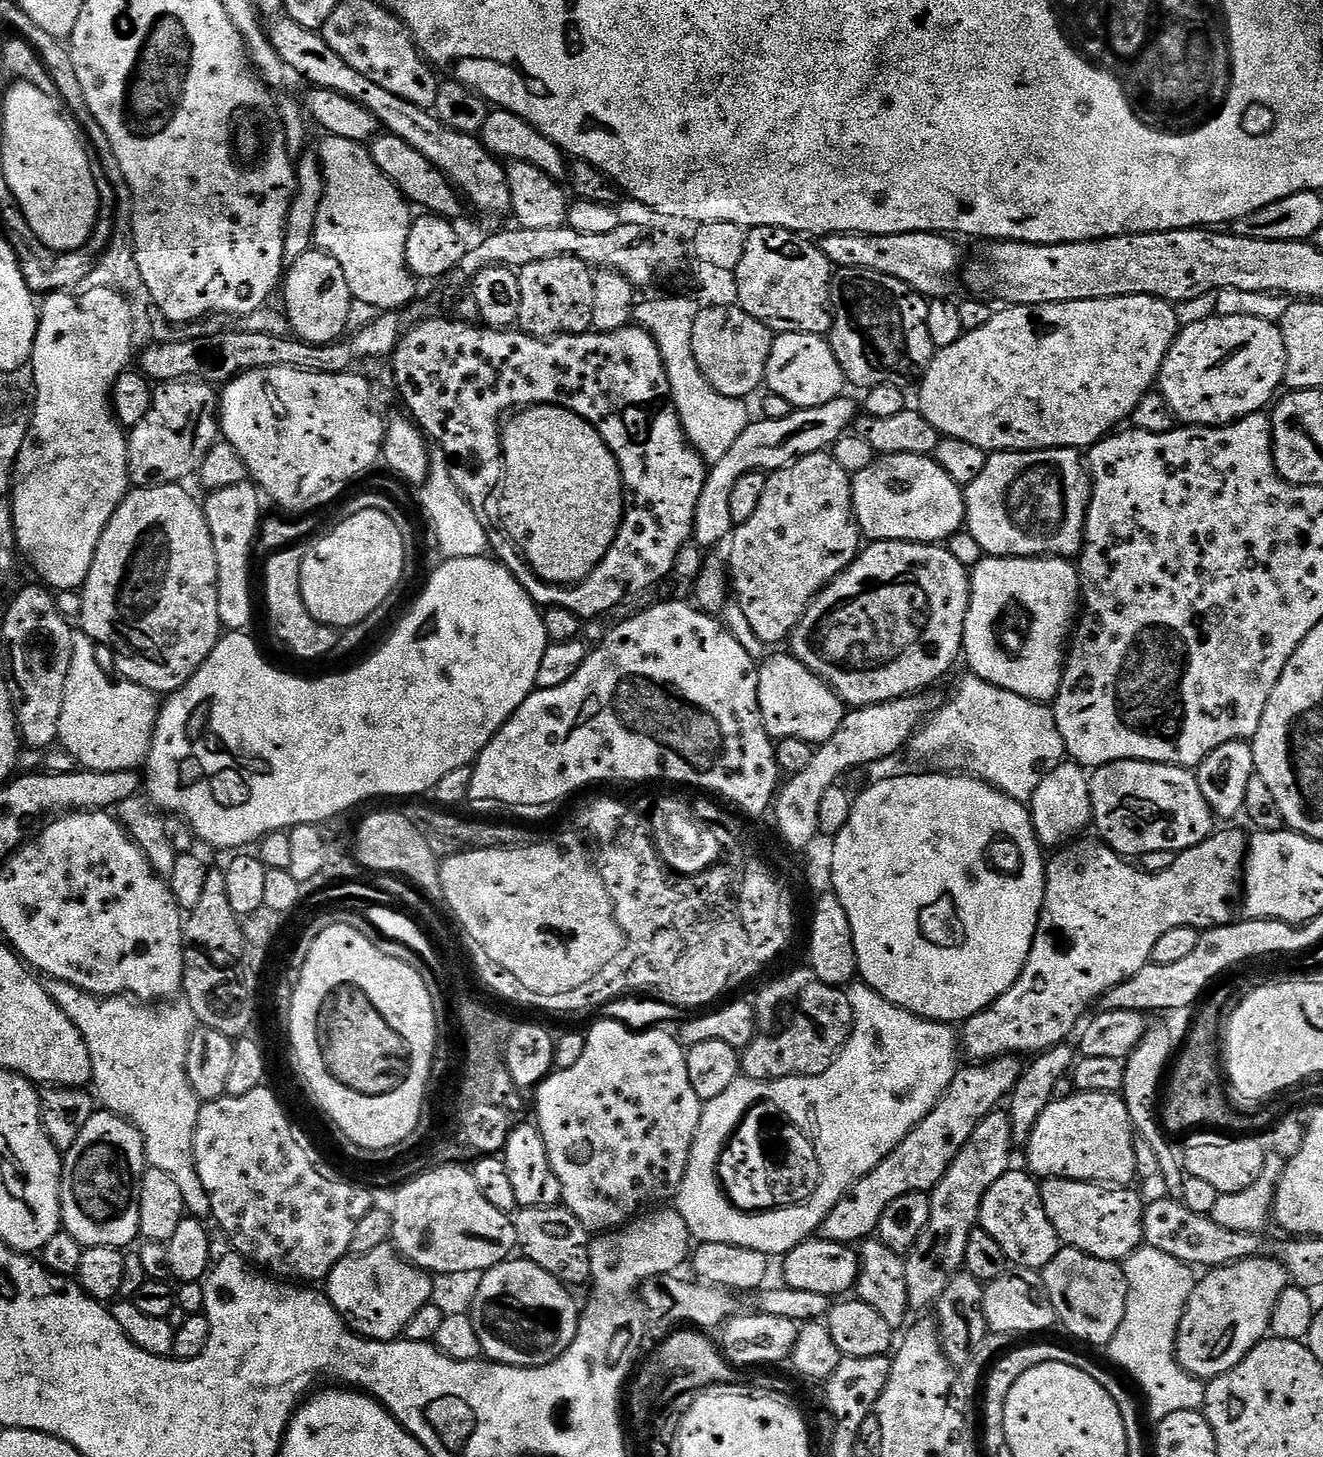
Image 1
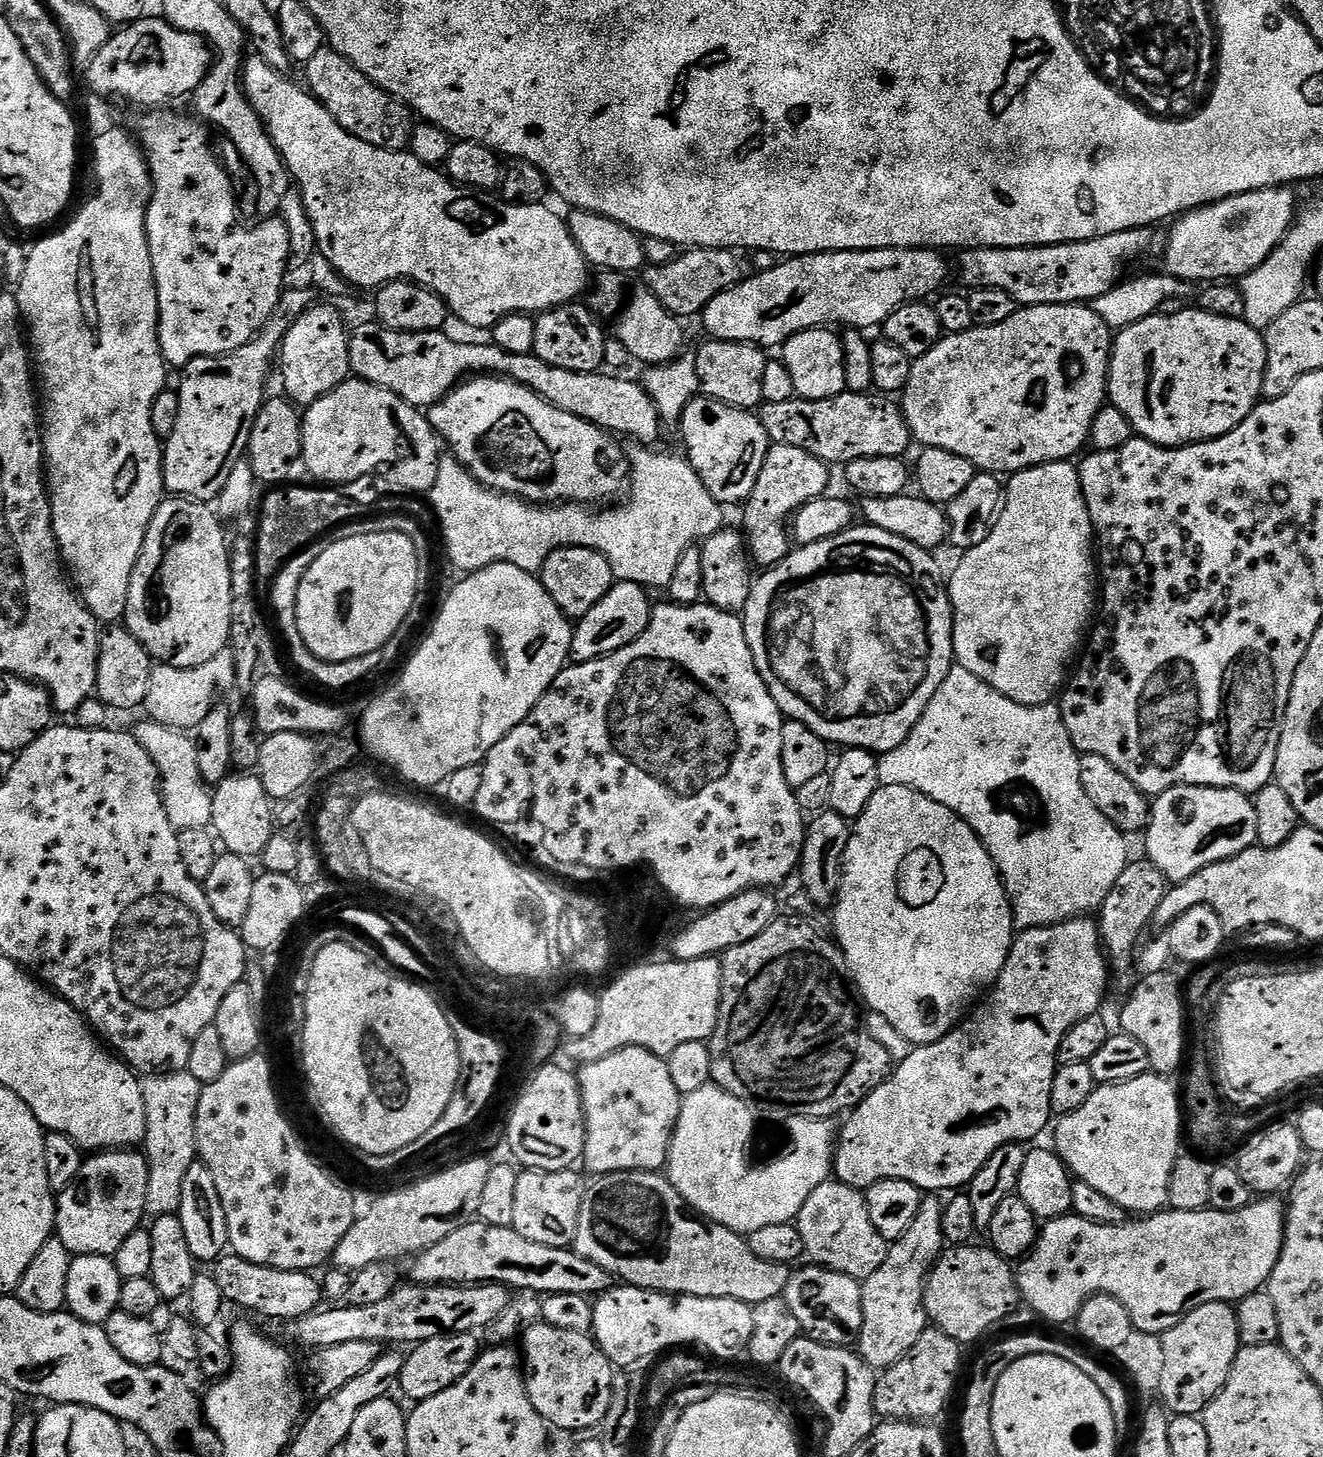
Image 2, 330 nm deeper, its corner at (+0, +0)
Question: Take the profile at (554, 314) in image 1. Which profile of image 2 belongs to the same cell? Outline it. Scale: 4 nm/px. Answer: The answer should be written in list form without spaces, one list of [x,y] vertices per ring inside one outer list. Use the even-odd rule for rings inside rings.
[[[580,302],[559,304],[549,312],[541,312],[536,316],[534,326],[534,346],[532,351],[542,362],[550,366],[562,366],[562,370],[575,372],[598,372],[604,368],[604,341],[606,332],[602,329],[591,307],[580,305]]]

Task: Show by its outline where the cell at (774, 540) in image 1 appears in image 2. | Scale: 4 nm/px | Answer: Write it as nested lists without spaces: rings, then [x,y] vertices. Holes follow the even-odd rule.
[[[772,444],[766,458],[762,462],[762,470],[758,470],[758,482],[754,482],[754,490],[750,490],[747,500],[742,505],[744,511],[743,535],[746,537],[747,551],[751,559],[761,565],[761,569],[775,568],[780,560],[786,559],[790,551],[789,521],[795,517],[802,506],[811,500],[818,500],[829,491],[829,465],[823,460],[814,458],[806,450],[798,450],[798,446]]]

